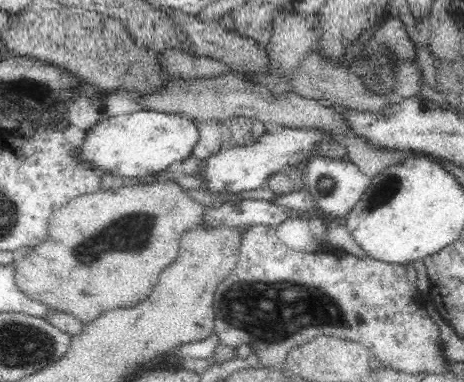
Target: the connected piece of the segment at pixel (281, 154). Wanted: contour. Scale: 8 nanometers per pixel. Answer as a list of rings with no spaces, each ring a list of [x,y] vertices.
[[[275,128],[275,132],[264,133],[264,135],[253,146],[220,146],[219,151],[212,153],[207,162],[206,172],[198,174],[209,181],[210,191],[252,191],[264,185],[266,178],[276,172],[279,168],[296,163],[304,163],[306,159],[314,155],[314,151],[322,141],[328,141],[329,137],[315,129],[282,129]]]

